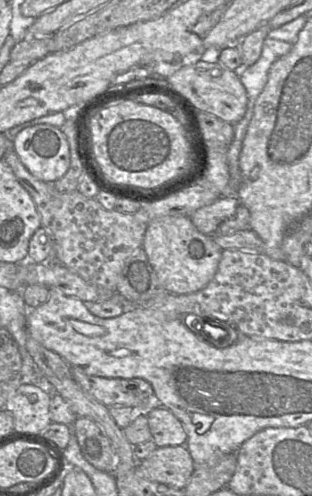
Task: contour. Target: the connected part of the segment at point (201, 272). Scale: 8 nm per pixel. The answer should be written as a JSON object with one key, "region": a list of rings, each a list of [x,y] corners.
{"region":[[[165,216],[149,221],[142,247],[160,284],[171,294],[190,294],[214,277],[222,249],[214,238],[201,233],[189,216]]]}

